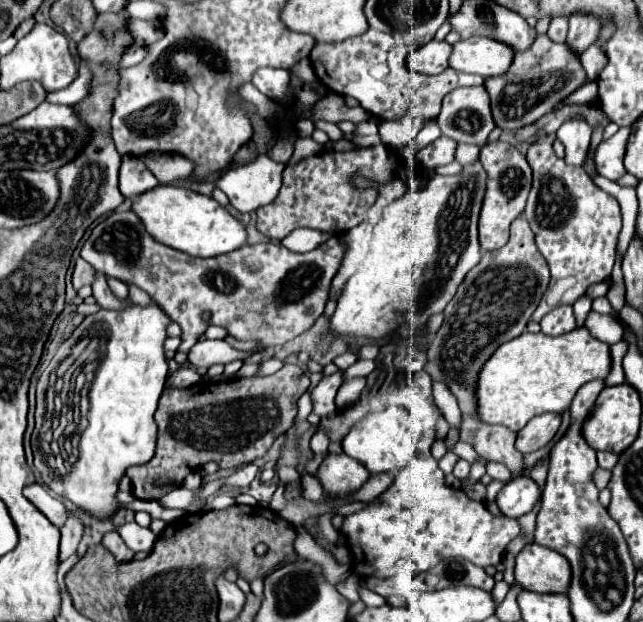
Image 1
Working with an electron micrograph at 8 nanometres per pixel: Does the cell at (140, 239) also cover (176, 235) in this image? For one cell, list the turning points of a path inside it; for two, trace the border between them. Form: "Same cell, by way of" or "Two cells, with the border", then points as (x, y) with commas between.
Two cells, with the border (131, 209), (141, 219), (145, 229), (159, 243), (181, 250), (183, 253), (191, 255), (191, 257), (209, 258)

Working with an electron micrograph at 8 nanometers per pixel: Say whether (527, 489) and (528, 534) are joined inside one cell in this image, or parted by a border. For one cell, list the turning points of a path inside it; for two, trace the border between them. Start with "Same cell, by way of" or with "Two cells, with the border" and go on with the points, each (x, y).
Two cells, with the border (517, 518), (533, 510), (535, 504), (541, 498)

